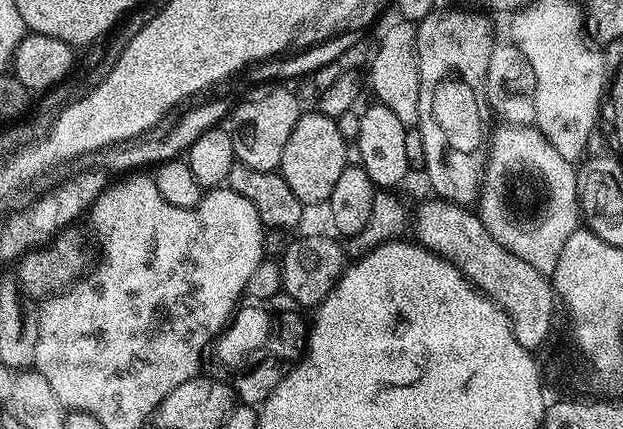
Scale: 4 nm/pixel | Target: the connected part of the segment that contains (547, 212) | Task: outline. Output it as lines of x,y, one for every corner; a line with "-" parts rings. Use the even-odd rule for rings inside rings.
499,125
499,130
492,134
492,143
488,148
488,163
484,179
483,192
476,213
482,223
516,256
529,258
543,274
553,275
556,260
572,232
580,226
580,203
578,201
578,170
575,163
564,160
550,141
536,128
529,126
-
523,182
539,198
535,206
523,212
522,218
514,211
514,201
518,194
514,185
-
526,222
542,222
542,239
537,242
530,235

